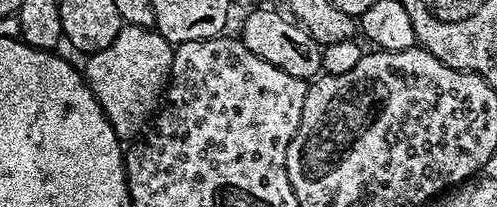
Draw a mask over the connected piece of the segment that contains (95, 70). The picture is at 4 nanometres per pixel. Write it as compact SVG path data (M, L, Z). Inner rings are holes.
M125 24L108 48L85 59L83 77L97 96L119 139L135 139L145 129L157 111L169 83L173 59L173 45L158 31L151 27Z

